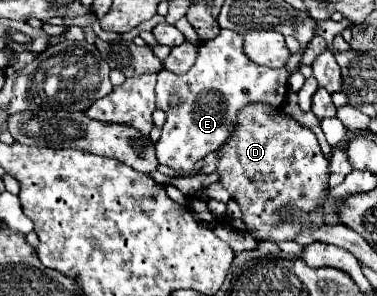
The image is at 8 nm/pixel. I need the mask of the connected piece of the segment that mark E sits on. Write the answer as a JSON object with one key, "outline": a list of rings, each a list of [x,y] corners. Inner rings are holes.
{"outline":[[[221,29],[215,39],[201,45],[197,63],[185,75],[175,75],[165,69],[157,75],[155,103],[157,109],[167,115],[161,139],[155,145],[157,161],[177,171],[177,175],[191,173],[195,161],[217,151],[225,143],[235,129],[235,119],[241,107],[253,101],[281,107],[287,97],[287,79],[287,69],[271,69],[253,63],[243,51],[243,37],[235,31]],[[171,93],[181,97],[183,103],[179,107],[169,105]]]}

